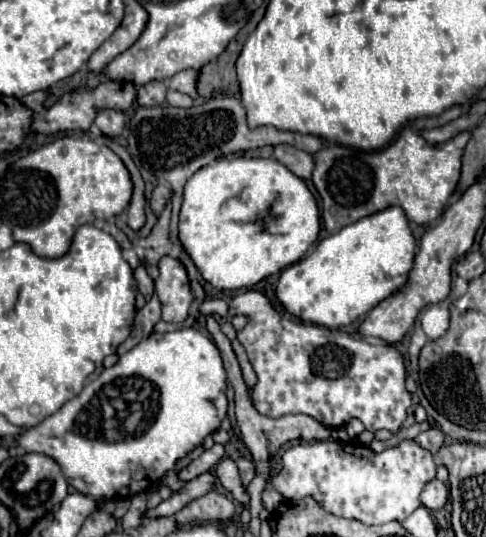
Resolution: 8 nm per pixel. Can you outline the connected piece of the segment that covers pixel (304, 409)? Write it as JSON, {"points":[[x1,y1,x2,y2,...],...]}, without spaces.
{"points":[[254,289,236,295,230,301,230,313,250,317,248,325,238,331,238,341,244,345,248,359,258,375,258,383,252,387,250,399,260,415,282,417,290,413,304,413,330,429,342,427,342,423,348,423,352,417,356,417,368,431,388,429,392,433,396,433,406,421,406,411,412,405,412,397,404,387,404,359,394,345,384,341,366,343,364,339,352,337,338,329,294,321,286,315,280,315,268,297]]}

